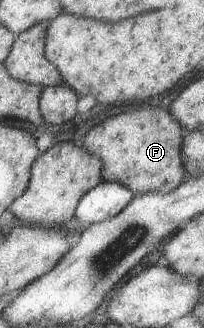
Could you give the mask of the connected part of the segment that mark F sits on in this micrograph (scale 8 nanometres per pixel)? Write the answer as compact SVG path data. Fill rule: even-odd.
M145 107L119 113L89 129L79 147L101 160L101 181L117 182L134 195L173 191L185 179L180 145L185 132L167 109Z

